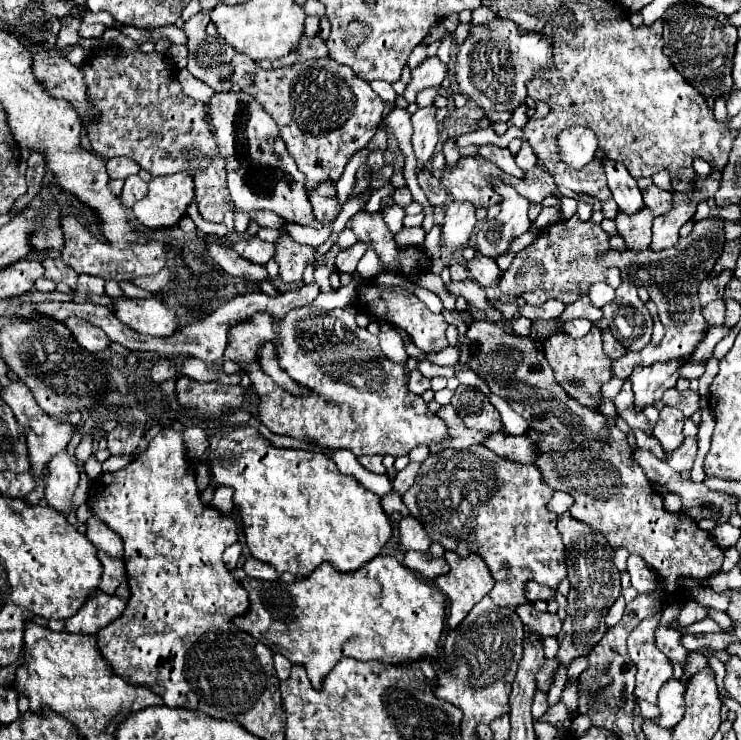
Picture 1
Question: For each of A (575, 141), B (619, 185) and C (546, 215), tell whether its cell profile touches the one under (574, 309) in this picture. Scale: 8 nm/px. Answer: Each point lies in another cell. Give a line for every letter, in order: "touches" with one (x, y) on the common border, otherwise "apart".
A: apart
B: apart
C: apart

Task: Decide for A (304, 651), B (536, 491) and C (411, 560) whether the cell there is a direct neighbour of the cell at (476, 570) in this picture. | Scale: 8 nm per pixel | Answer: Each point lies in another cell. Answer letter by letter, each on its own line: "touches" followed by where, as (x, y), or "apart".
A: touches (445, 599)
B: touches (488, 568)
C: touches (444, 573)

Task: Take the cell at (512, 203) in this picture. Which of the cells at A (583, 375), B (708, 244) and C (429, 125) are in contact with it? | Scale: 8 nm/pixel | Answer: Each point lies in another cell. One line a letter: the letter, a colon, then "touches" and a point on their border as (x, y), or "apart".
A: apart
B: apart
C: apart

